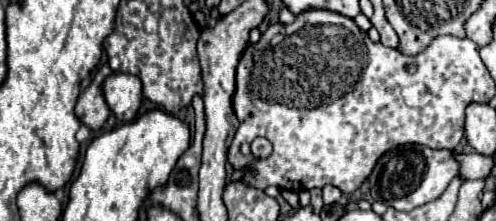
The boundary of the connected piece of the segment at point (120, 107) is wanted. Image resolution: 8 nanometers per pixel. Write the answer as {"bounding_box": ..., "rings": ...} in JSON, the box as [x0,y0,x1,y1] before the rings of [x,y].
{"bounding_box":[101,73,143,123],"rings":[[[113,73],[105,77],[101,89],[103,89],[105,103],[109,105],[117,121],[129,123],[137,117],[143,99],[141,81],[137,77],[127,73]]]}

